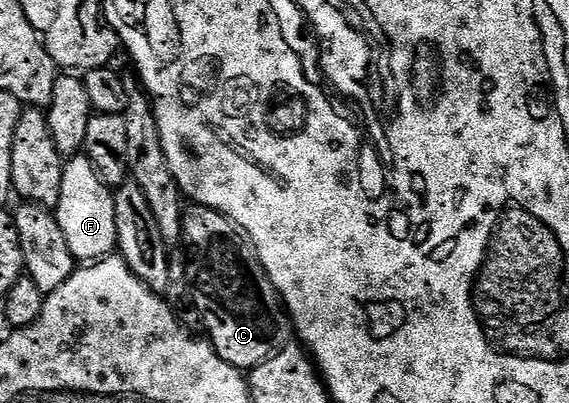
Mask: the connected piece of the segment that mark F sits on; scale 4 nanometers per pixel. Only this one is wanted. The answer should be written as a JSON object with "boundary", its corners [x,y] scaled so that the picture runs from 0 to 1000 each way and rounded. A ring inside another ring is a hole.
{"boundary":[[[128,387],[112,404],[97,529],[104,546],[104,566],[111,566],[118,615],[125,615],[125,635],[137,653],[174,650],[206,620],[199,486],[200,474],[178,444],[156,392]]]}

